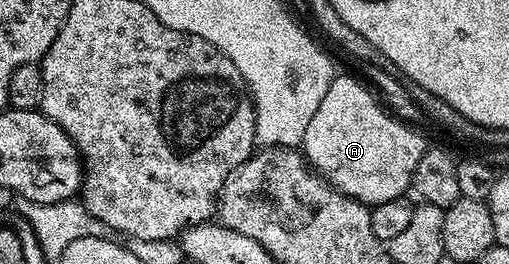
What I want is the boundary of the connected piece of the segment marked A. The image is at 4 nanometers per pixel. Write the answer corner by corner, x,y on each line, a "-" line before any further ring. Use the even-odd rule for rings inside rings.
338,74
304,130
300,151
306,163
335,190
373,206
403,199
411,191
414,171
427,147
420,133
389,116
356,77

